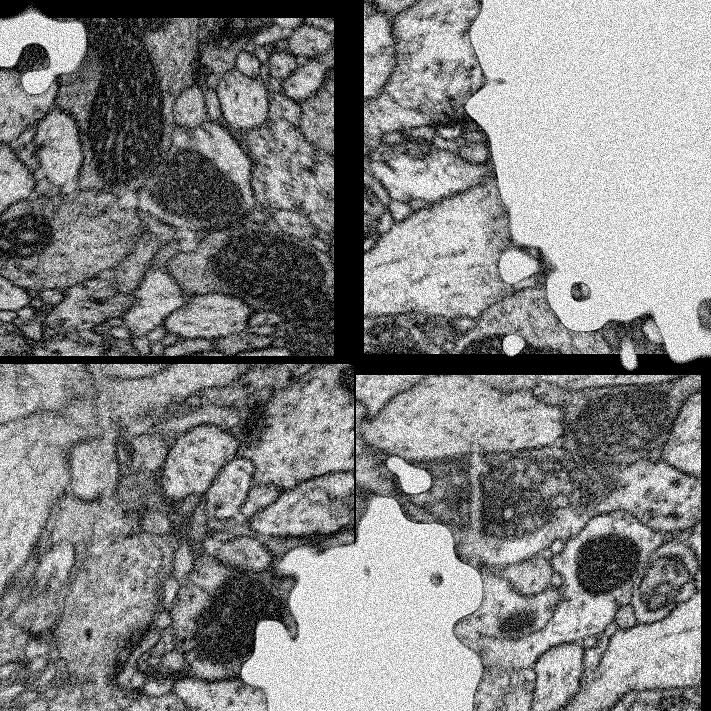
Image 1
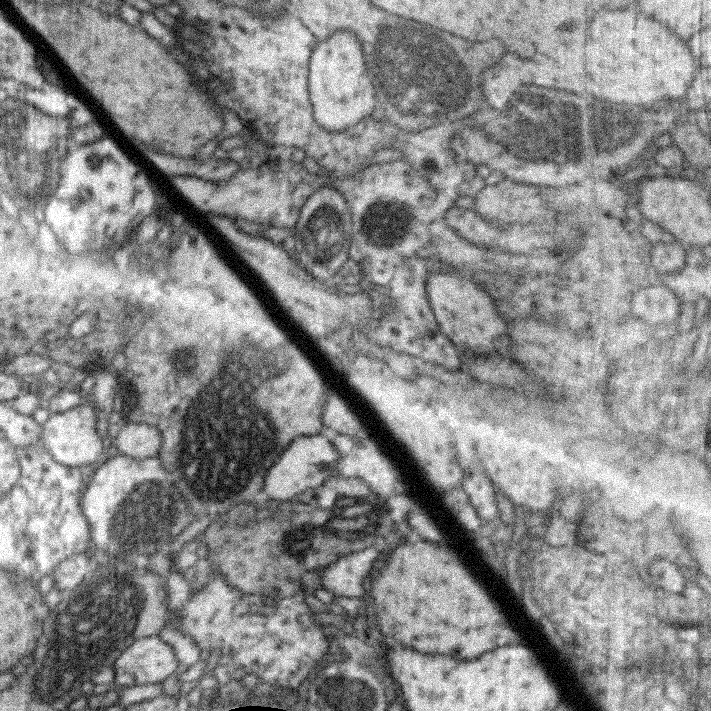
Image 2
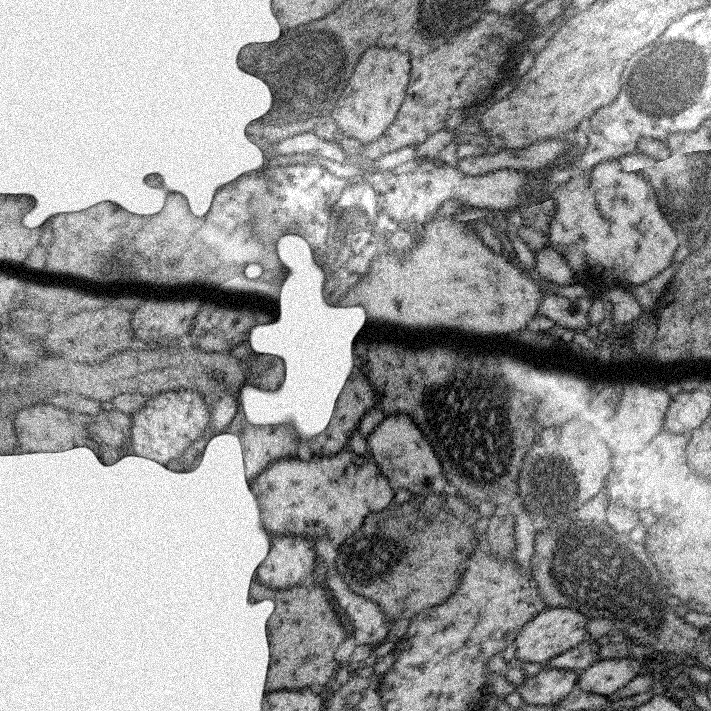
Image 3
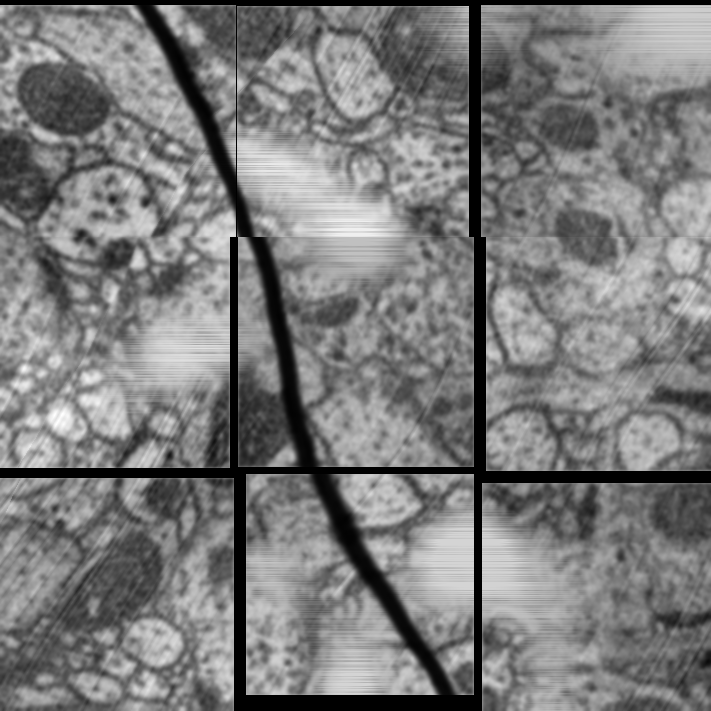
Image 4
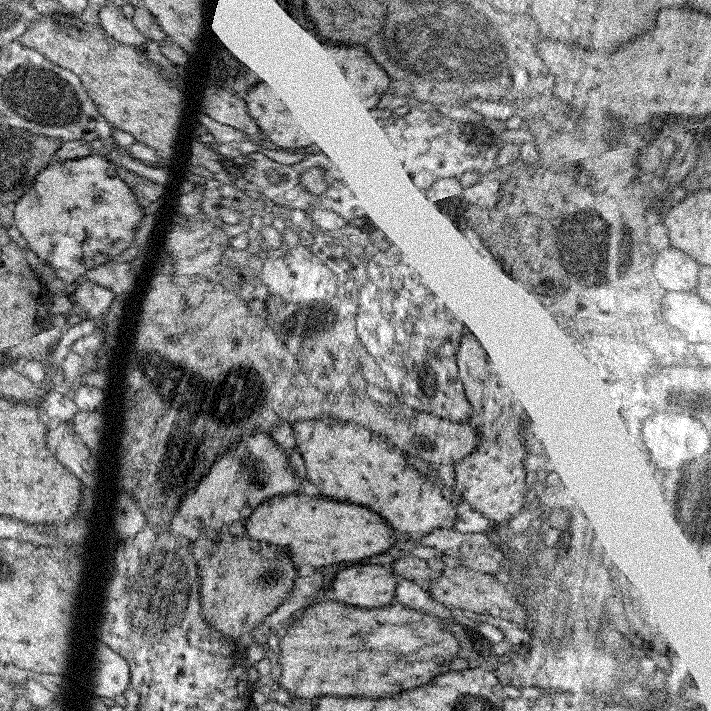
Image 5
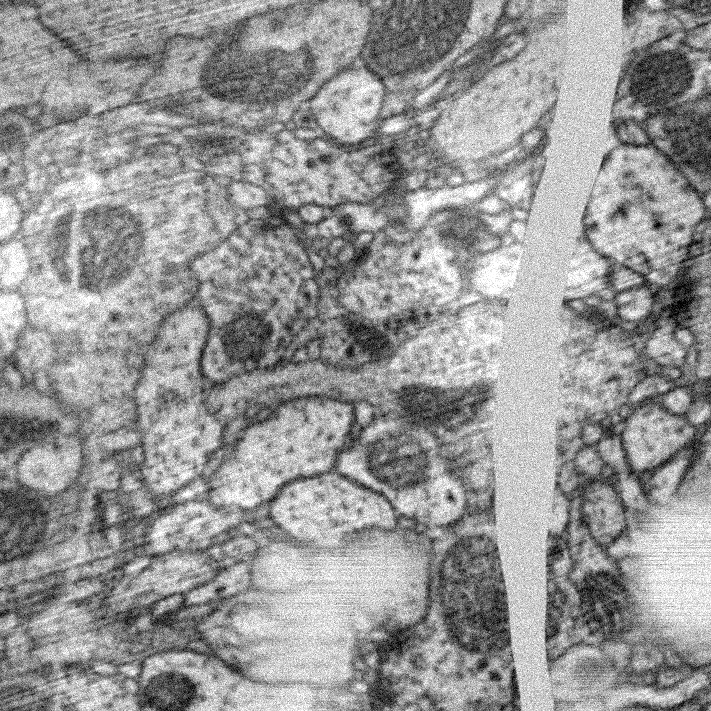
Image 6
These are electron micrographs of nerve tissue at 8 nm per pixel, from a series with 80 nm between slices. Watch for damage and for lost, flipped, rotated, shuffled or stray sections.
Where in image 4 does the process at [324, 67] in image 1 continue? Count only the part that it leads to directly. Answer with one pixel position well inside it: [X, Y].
[59, 415]

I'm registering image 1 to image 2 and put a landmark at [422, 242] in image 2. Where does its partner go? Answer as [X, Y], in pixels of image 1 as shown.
[584, 616]

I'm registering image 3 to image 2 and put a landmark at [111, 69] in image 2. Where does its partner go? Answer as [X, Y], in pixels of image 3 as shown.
[595, 58]

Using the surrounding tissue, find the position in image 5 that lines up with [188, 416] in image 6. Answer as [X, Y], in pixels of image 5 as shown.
[487, 454]

